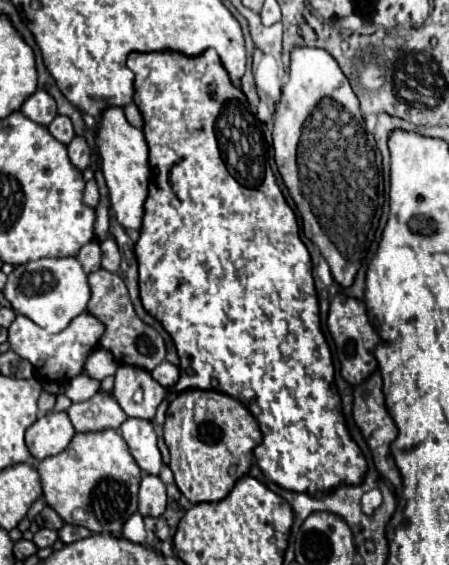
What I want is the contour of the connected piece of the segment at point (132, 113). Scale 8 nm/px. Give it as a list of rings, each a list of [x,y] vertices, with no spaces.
[[[133,102],[127,104],[123,110],[125,110],[125,118],[127,118],[127,122],[129,122],[131,126],[135,126],[135,128],[141,128],[141,126],[143,126],[141,112],[139,112],[139,108],[137,108]]]

